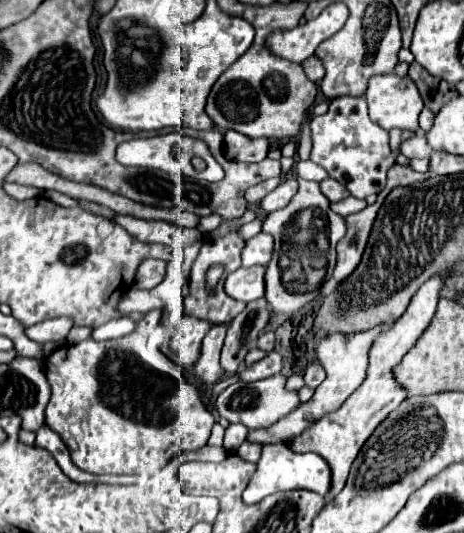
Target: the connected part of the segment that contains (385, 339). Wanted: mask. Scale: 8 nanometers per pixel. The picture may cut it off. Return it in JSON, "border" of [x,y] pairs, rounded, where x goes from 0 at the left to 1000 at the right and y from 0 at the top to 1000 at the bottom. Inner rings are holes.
{"border":[[[948,510],[944,518],[914,529],[905,537],[905,544],[897,548],[897,555],[888,559],[884,574],[875,578],[875,585],[845,612],[828,615],[815,627],[815,634],[802,642],[797,660],[793,660],[793,698],[789,698],[780,724],[772,724],[772,732],[763,739],[754,739],[754,747],[746,747],[741,758],[724,773],[703,777],[677,799],[668,799],[664,807],[655,807],[651,814],[634,818],[621,829],[625,844],[681,848],[685,856],[694,856],[707,867],[711,886],[716,886],[716,904],[711,904],[707,927],[698,931],[703,942],[720,938],[724,927],[741,916],[741,904],[750,897],[750,882],[754,882],[763,859],[772,856],[776,841],[797,822],[797,814],[810,807],[810,799],[845,769],[853,769],[853,762],[875,747],[875,735],[866,735],[866,724],[858,724],[858,717],[849,717],[845,690],[866,675],[875,657],[884,657],[892,649],[892,642],[905,634],[909,619],[918,619],[918,612],[927,608],[927,597],[935,593],[935,582],[944,570],[944,548],[953,540],[953,529],[961,525],[961,514],[966,510]]]}

